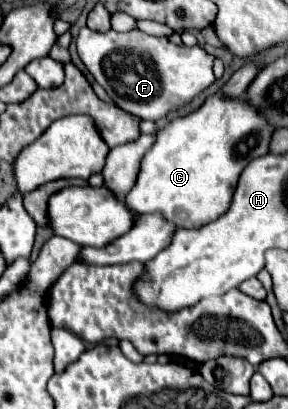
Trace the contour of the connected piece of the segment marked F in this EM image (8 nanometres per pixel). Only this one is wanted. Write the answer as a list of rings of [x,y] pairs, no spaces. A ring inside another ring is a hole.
[[[81,28],[77,36],[77,54],[81,62],[87,64],[95,82],[107,90],[117,106],[141,120],[157,120],[167,116],[171,110],[191,102],[215,82],[215,58],[199,46],[183,46],[179,34],[155,38],[141,30],[131,30],[125,34],[111,30],[105,34],[89,32],[85,38],[85,28]]]

